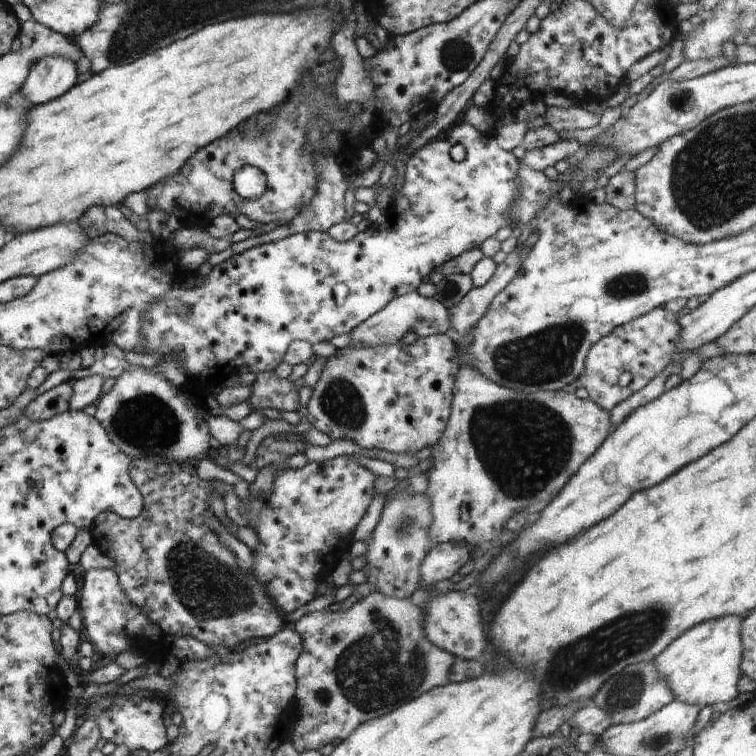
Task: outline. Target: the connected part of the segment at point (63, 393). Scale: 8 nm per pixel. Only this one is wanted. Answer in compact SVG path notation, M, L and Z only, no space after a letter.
M65 382L38 395L26 405L24 416L30 417L30 420L41 421L66 412L72 388L72 382Z

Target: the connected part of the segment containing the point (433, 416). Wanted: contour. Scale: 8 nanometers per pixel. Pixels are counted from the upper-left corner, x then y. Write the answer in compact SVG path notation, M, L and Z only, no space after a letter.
M435 334L432 336L420 336L416 337L416 340L412 344L404 344L402 340L400 342L394 342L394 344L387 344L386 346L356 346L356 348L344 347L337 349L337 351L327 359L323 370L320 374L318 381L312 390L312 396L307 405L308 409L308 422L312 426L330 436L332 440L352 440L361 446L362 448L372 448L372 450L385 450L387 452L396 452L398 454L410 454L414 455L420 452L422 448L426 446L434 447L434 444L438 444L438 440L442 438L444 434L444 428L446 428L446 422L450 418L452 400L454 398L453 386L457 377L457 372L460 367L460 356L457 351L457 346L450 334Z

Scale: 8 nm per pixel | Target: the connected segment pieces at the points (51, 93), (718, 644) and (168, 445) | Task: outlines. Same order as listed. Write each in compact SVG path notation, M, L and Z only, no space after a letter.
M44 56L42 60L32 64L30 74L25 78L20 94L30 101L32 107L35 107L60 98L76 85L76 82L78 82L78 73L75 62L68 60L68 58L60 58L60 56Z
M724 616L693 626L653 660L658 676L666 680L670 692L674 694L674 701L703 709L717 702L729 702L739 695L736 685L742 676L742 620L743 616Z
M139 365L130 366L120 374L116 383L108 393L100 396L96 405L95 417L102 425L102 428L113 442L127 457L136 459L138 457L166 460L168 462L196 462L206 456L210 447L210 430L204 422L204 410L200 410L190 396L180 398L178 386L170 384L164 376L152 372L149 368Z

